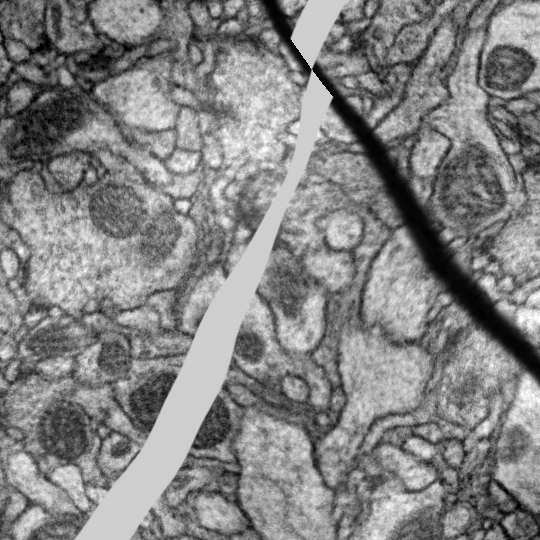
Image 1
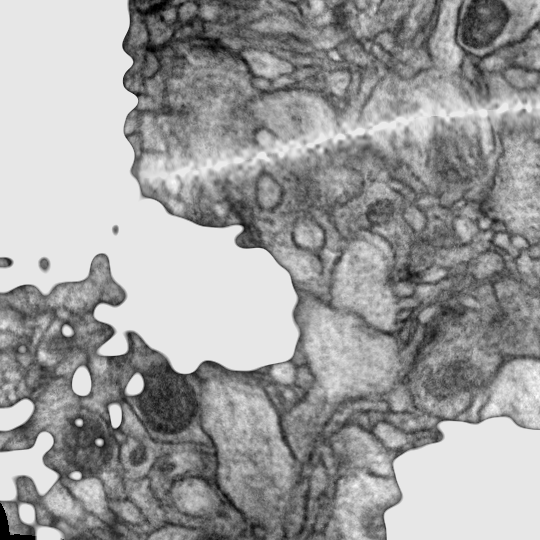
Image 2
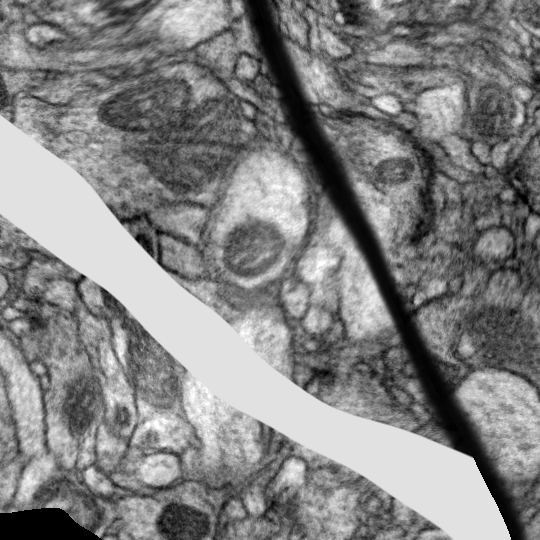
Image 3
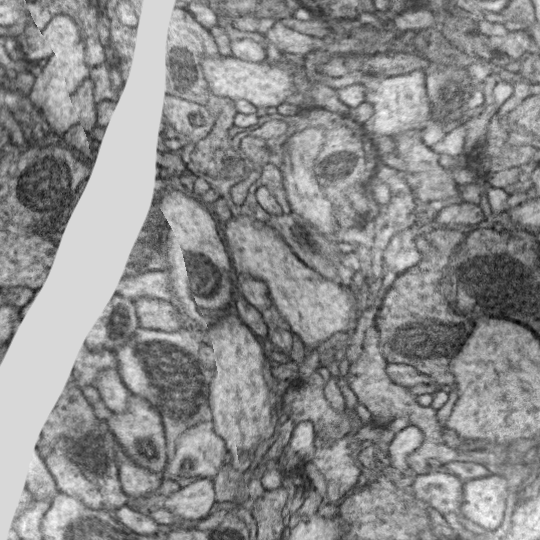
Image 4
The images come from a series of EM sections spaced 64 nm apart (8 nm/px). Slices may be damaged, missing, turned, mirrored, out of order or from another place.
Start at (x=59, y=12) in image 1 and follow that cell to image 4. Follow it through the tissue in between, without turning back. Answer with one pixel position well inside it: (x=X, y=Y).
(x=4, y=6)

